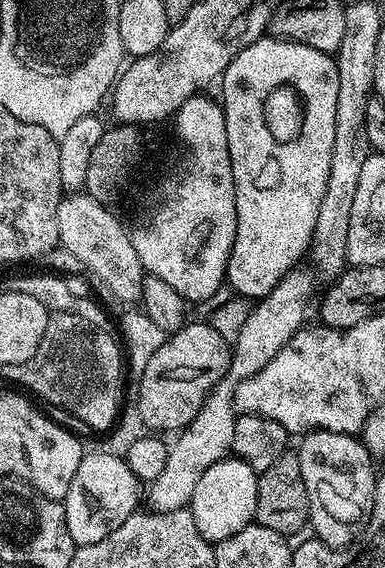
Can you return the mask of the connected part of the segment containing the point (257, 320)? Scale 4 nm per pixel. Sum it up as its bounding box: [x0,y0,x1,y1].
[146,266,317,512]

